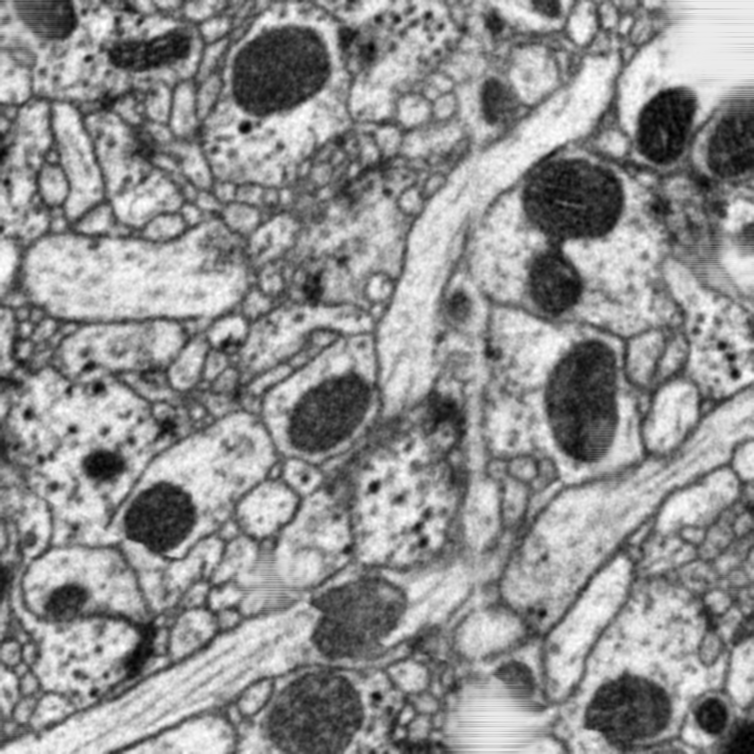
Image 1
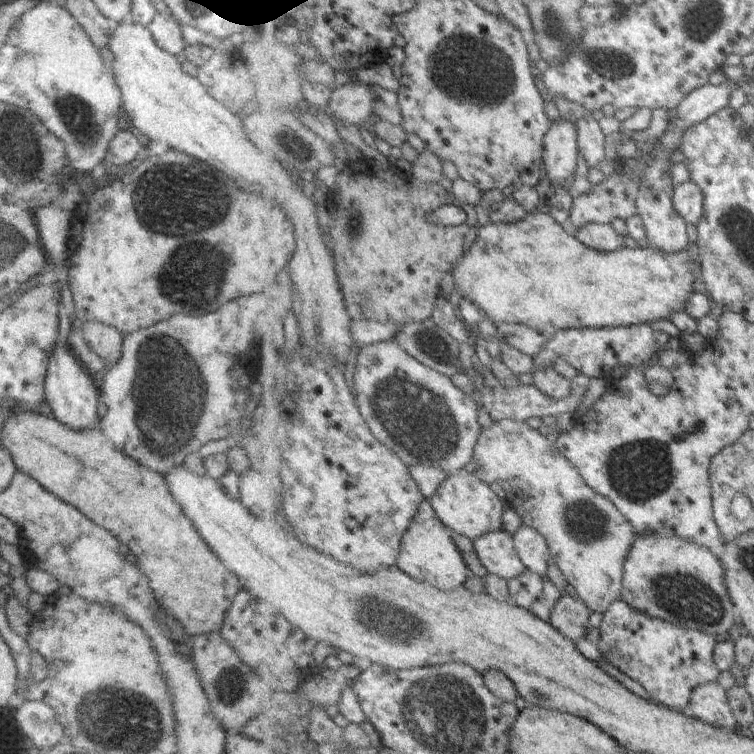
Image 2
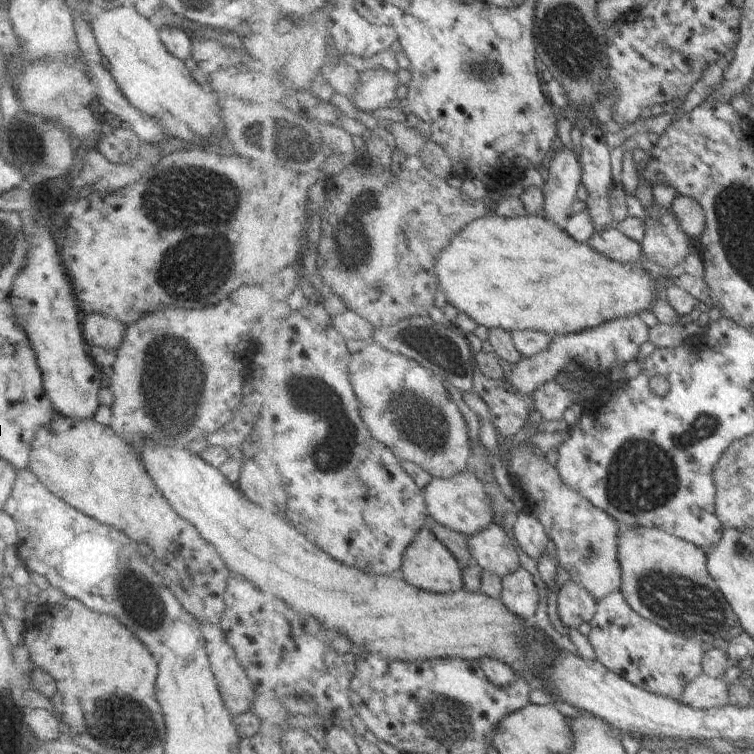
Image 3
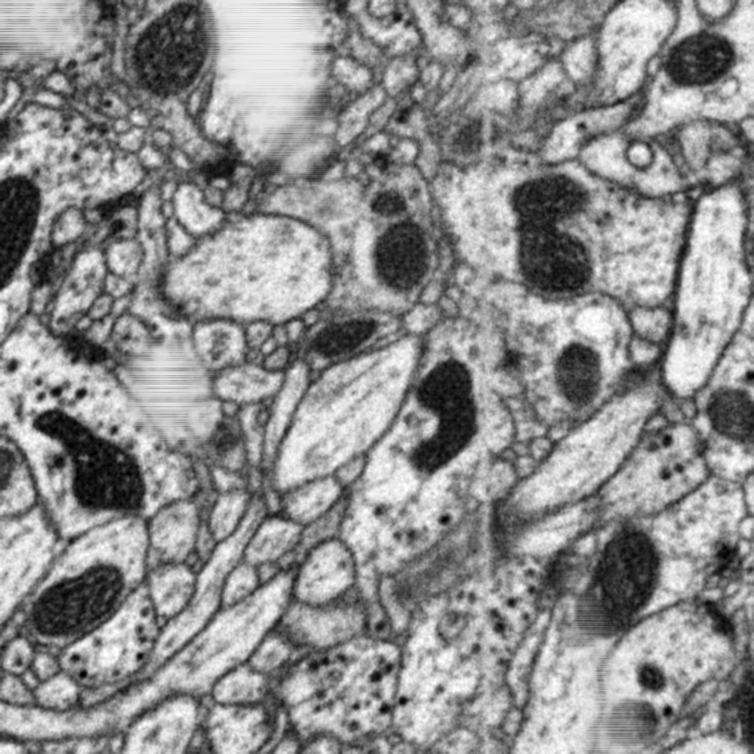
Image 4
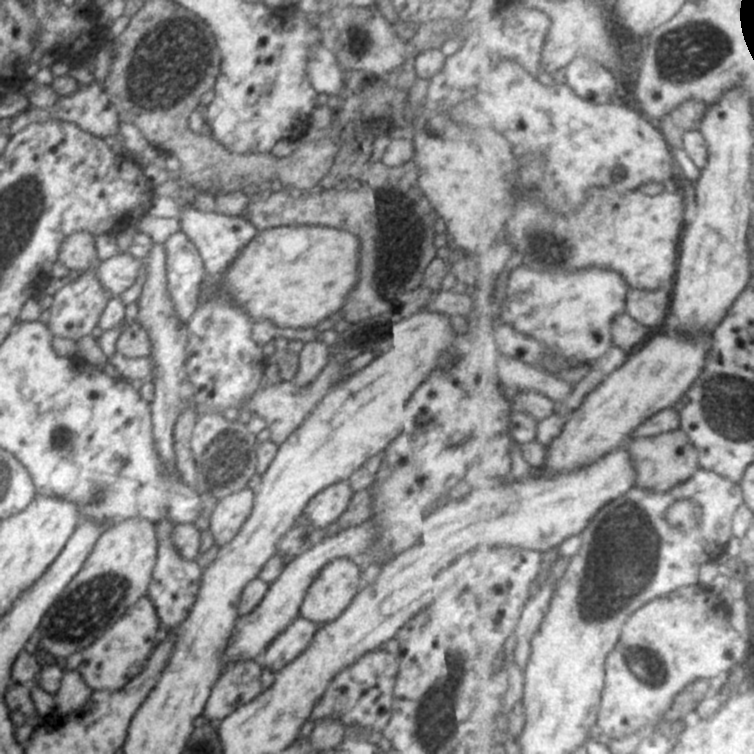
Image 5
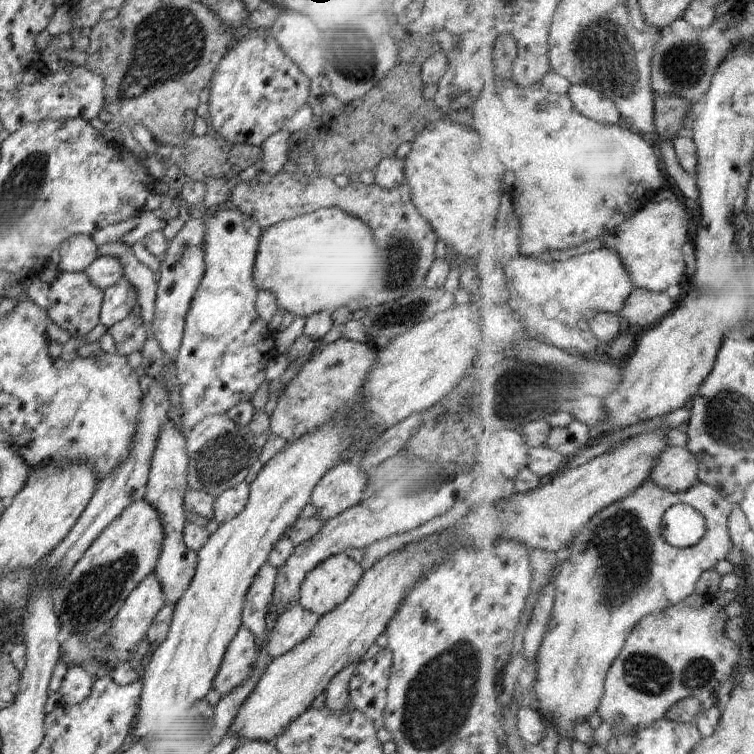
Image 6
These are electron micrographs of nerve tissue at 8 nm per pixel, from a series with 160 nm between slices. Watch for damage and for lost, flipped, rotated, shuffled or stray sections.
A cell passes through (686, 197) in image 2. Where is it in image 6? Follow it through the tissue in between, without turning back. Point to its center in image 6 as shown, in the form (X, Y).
(77, 253)

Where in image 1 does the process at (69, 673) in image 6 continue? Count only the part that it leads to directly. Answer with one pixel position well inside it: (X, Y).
(51, 709)

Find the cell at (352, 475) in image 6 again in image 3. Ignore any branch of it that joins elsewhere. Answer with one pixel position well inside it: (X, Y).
(459, 503)

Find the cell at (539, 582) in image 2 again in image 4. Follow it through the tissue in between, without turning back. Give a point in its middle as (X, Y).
(245, 580)

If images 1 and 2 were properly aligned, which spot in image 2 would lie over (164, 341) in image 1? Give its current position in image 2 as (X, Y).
(580, 344)

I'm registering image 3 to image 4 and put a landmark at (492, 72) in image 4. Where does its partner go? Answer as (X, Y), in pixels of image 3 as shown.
(261, 72)

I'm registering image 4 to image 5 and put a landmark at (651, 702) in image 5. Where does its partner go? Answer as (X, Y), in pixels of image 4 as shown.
(653, 712)

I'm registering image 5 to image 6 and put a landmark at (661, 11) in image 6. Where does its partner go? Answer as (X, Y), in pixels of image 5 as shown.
(659, 1)

